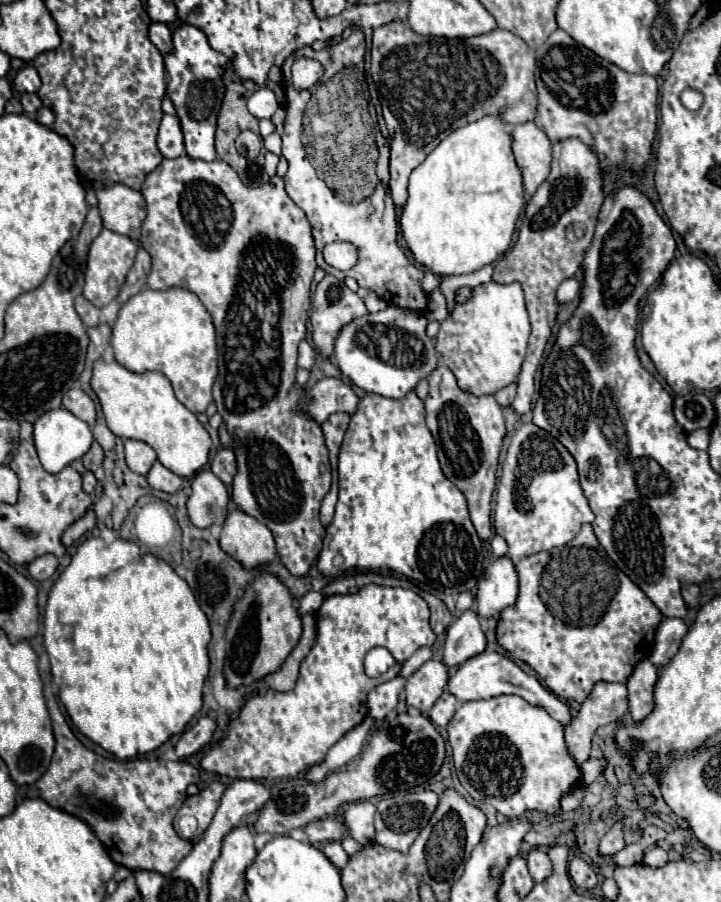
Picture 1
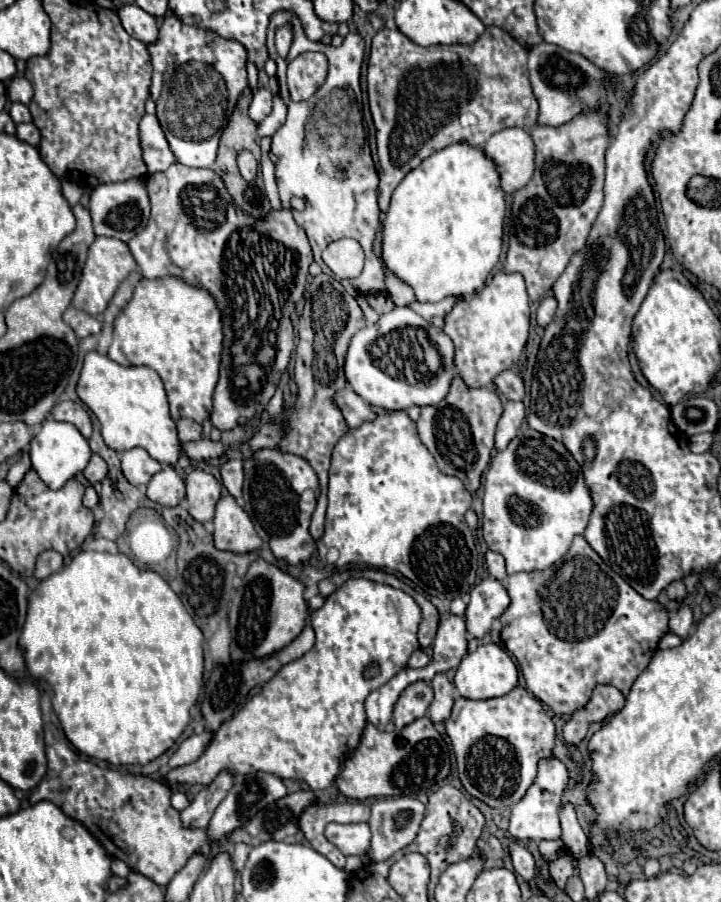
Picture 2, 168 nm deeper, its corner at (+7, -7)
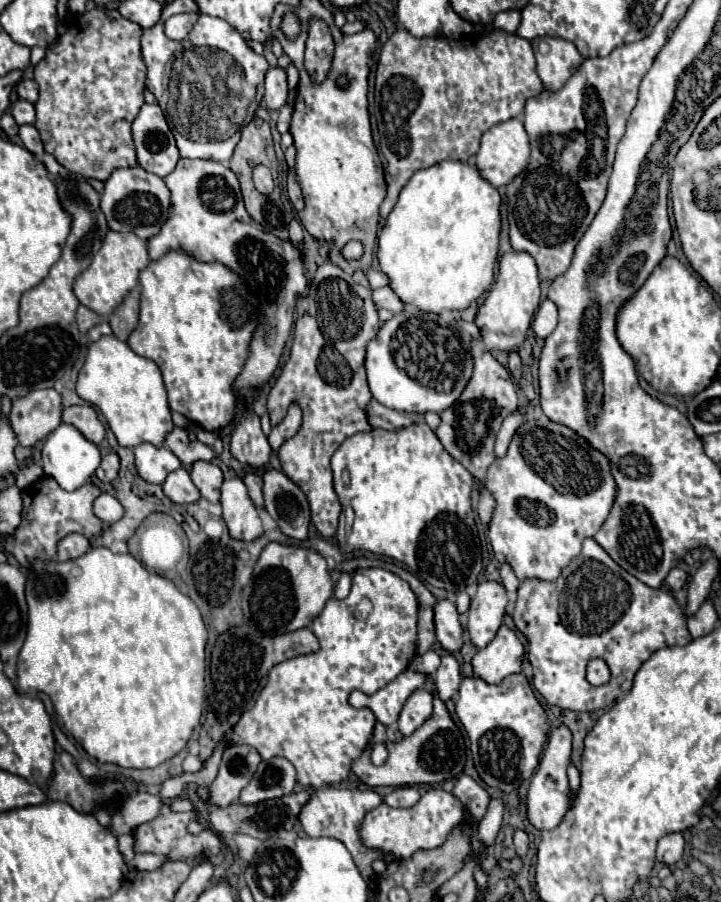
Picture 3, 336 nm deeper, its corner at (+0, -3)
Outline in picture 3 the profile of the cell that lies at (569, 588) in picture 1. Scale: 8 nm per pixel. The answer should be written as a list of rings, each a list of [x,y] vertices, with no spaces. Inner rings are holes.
[[[595,539],[583,541],[583,551],[573,559],[553,583],[539,579],[527,579],[517,591],[517,603],[513,611],[513,621],[517,629],[529,639],[529,661],[533,665],[533,685],[545,697],[549,705],[571,711],[595,711],[613,705],[619,697],[629,693],[637,669],[657,651],[669,645],[687,645],[691,635],[687,627],[683,629],[683,609],[677,605],[675,597],[667,591],[653,589],[631,573],[621,569]],[[601,657],[611,669],[611,681],[593,687],[585,679],[585,667],[591,659]]]

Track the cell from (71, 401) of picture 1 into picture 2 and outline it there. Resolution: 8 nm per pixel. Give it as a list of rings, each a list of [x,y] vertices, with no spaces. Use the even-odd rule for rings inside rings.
[[[62,401],[58,403],[54,409],[52,409],[52,417],[56,421],[68,421],[72,425],[78,427],[78,431],[90,439],[92,435],[92,421],[90,421],[90,415],[88,411],[80,405],[80,403],[74,403],[74,401]]]

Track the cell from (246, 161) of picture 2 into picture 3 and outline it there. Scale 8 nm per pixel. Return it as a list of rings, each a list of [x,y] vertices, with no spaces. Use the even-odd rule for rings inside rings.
[[[257,165],[253,169],[253,181],[255,181],[255,187],[257,187],[259,193],[263,193],[263,195],[271,195],[273,193],[275,185],[273,185],[273,177],[271,177],[271,173],[269,173],[267,167]]]

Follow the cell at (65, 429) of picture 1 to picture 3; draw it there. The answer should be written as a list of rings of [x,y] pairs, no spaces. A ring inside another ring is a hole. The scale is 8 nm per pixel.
[[[61,423],[45,439],[41,459],[43,459],[43,473],[47,477],[53,477],[65,491],[73,491],[73,489],[79,489],[81,485],[85,485],[91,479],[91,475],[97,471],[99,461],[101,461],[101,453],[97,449],[97,445],[87,441],[73,425]]]

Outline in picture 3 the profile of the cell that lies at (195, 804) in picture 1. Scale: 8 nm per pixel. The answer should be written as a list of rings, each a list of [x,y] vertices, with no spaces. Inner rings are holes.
[[[229,745],[223,751],[217,779],[209,785],[211,803],[227,807],[239,799],[241,789],[251,781],[257,765],[261,763],[259,753],[249,745]]]

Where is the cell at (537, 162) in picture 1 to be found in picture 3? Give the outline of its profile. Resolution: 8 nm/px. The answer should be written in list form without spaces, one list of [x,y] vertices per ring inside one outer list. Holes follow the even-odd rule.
[[[519,117],[497,123],[483,133],[479,151],[475,153],[475,165],[481,173],[481,177],[485,177],[485,181],[489,181],[495,187],[503,187],[513,177],[517,177],[527,167],[527,163],[529,163],[529,137],[527,137],[523,121]]]

